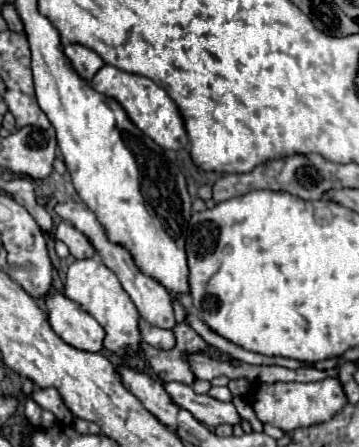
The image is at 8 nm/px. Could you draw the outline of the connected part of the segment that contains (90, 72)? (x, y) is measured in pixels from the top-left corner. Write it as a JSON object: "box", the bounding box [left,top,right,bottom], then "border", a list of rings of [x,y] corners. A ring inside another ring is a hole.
{"box":[64,45,104,81],"border":[[[66,45],[64,47],[64,55],[68,57],[72,69],[84,79],[84,81],[90,81],[98,69],[104,65],[104,61],[88,47],[84,45]]]}

